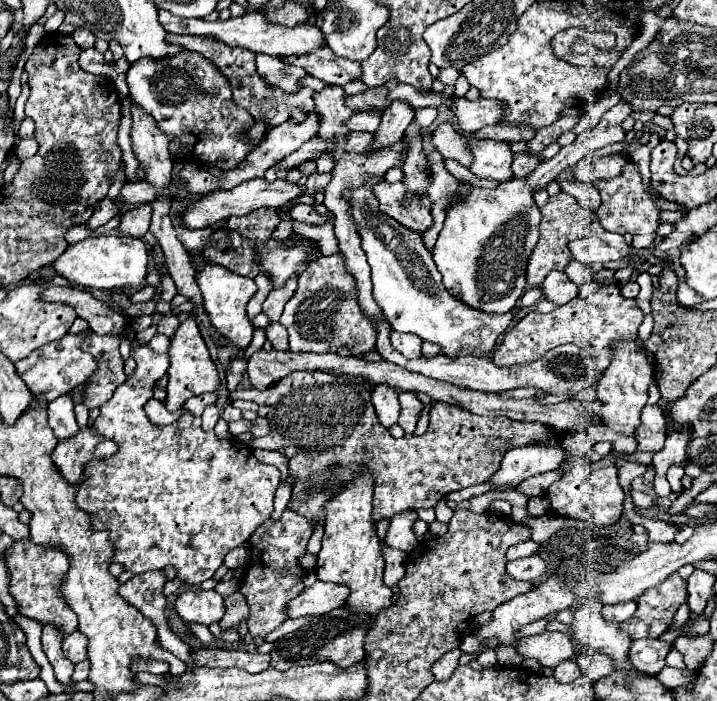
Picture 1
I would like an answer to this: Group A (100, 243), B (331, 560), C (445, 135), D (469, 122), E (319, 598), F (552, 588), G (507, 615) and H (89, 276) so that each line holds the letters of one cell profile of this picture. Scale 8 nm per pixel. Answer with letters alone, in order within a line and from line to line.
A H
B
C
D
E
F G

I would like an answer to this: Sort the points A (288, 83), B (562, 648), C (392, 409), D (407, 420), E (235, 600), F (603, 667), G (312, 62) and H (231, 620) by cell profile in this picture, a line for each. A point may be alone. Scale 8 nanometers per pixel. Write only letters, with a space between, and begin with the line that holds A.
A
B
C
D
E H
F
G

